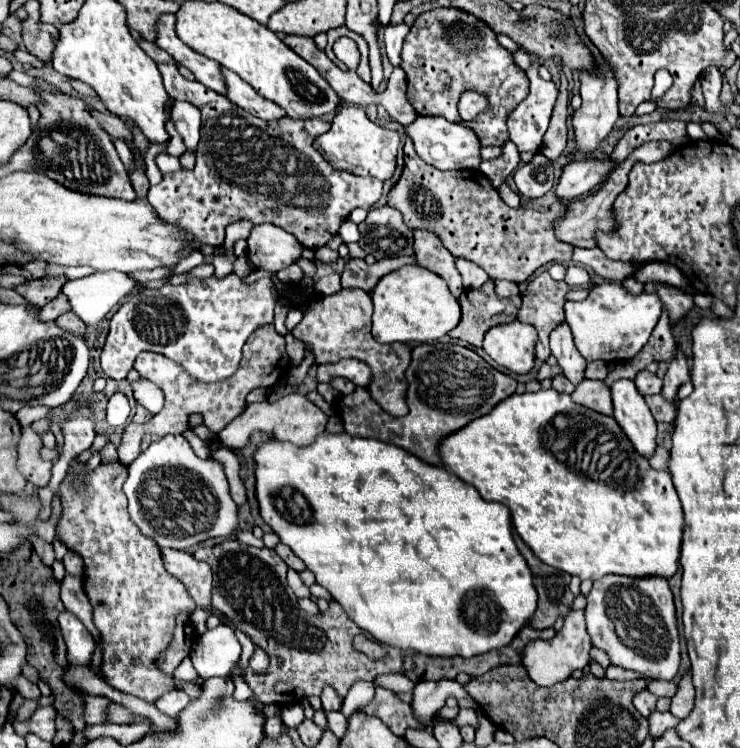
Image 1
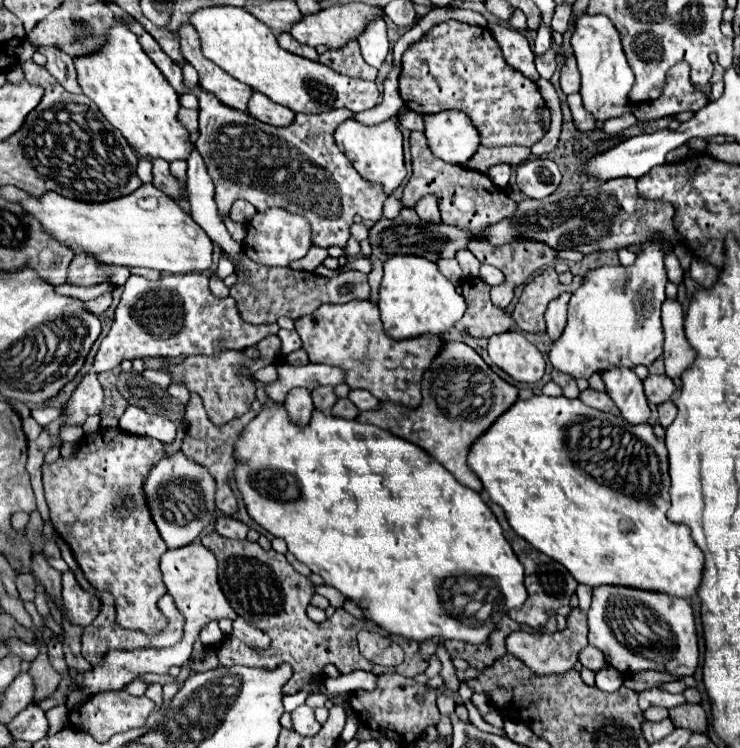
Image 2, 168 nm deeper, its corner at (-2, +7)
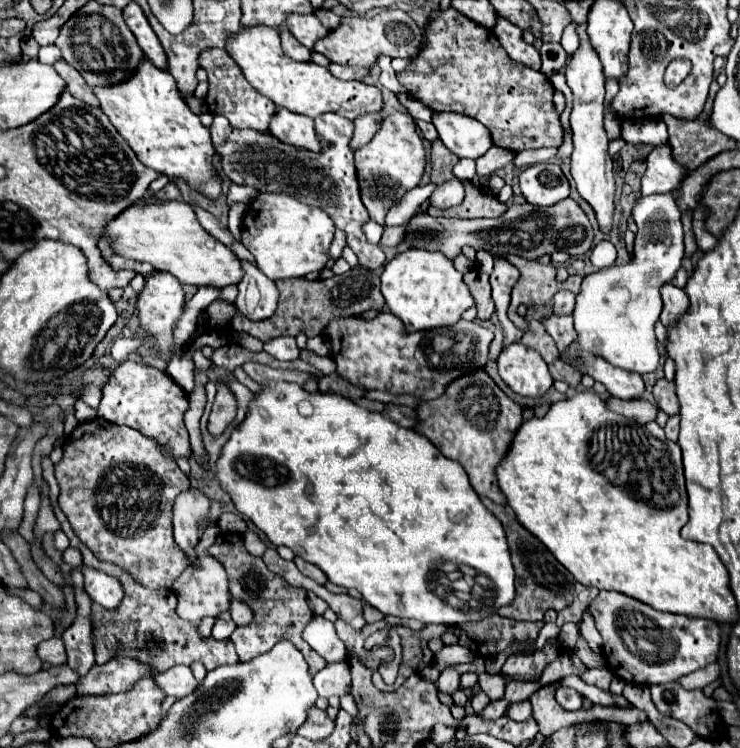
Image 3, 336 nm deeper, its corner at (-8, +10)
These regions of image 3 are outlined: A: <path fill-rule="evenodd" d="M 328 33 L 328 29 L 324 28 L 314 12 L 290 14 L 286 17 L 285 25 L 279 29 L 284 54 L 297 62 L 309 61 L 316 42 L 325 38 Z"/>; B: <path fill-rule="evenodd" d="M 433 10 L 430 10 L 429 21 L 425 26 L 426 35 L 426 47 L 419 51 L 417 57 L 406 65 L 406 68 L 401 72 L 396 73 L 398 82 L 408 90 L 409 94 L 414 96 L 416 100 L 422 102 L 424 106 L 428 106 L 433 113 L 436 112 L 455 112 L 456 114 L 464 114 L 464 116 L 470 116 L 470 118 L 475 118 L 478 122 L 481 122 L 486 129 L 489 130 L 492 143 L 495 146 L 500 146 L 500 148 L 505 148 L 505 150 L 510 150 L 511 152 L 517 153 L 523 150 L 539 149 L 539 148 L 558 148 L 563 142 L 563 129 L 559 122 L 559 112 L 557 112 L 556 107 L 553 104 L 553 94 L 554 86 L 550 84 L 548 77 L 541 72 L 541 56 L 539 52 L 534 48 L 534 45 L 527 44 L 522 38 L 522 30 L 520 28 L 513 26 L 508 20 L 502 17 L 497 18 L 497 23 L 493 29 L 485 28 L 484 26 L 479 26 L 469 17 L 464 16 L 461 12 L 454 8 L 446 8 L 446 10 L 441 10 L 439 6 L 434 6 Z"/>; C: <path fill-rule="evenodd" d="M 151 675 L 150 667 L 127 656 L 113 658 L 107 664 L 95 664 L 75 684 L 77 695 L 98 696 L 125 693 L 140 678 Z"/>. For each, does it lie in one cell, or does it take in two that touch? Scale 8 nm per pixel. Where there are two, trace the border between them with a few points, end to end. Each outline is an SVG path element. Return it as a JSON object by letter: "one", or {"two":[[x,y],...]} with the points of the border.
{"A":{"two":[[285,24],[287,29],[310,51]]},"B":{"two":[[492,29],[491,31],[499,44],[515,61],[540,71]]},"C":"one"}

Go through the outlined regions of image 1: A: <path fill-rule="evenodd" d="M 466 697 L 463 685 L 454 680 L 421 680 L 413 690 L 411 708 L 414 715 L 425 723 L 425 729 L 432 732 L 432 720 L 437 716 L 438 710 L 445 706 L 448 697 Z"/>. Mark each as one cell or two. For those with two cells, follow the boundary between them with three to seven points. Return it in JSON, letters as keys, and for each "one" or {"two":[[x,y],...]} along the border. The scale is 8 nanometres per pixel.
{"A":"one"}

